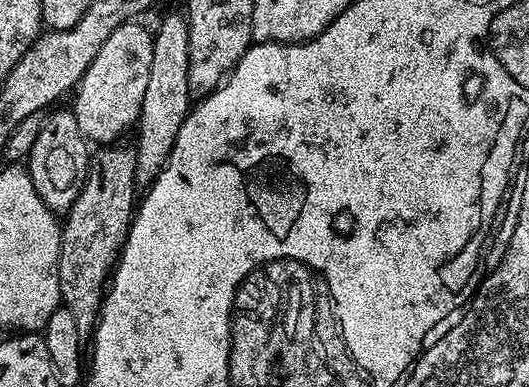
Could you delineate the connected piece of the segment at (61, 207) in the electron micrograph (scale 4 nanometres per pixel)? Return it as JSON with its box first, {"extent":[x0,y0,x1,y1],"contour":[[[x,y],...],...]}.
{"extent":[28,108,92,212],"contour":[[[66,108],[49,114],[45,115],[40,136],[36,136],[36,144],[32,144],[30,149],[28,169],[32,184],[47,208],[55,212],[66,212],[76,196],[80,196],[80,188],[84,188],[92,150],[88,139],[80,132],[80,124],[76,124],[73,109]]]}

